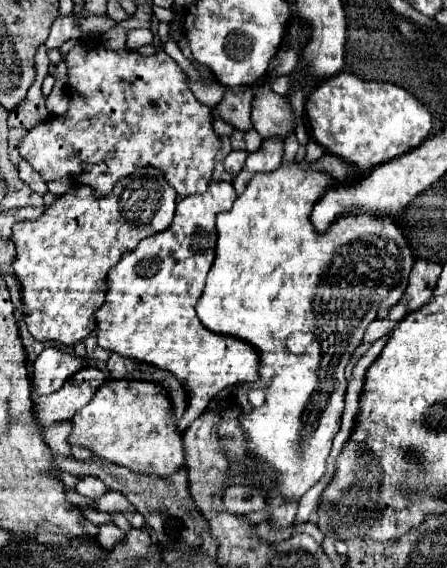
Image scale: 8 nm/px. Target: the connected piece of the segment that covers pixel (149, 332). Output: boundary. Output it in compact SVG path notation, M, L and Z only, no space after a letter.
M211 182L207 194L195 198L181 198L177 202L171 226L165 232L139 242L137 250L133 250L131 254L123 254L123 258L107 272L105 302L95 312L95 334L99 348L121 354L125 358L133 358L137 362L151 364L159 370L167 370L183 384L187 392L187 410L179 420L179 434L183 434L191 426L191 422L199 414L203 414L209 400L217 392L239 382L255 380L255 350L251 350L251 346L243 346L243 342L235 338L223 338L219 334L203 330L203 324L195 314L195 304L201 298L201 278L207 278L207 272L215 260L215 216L223 210L229 210L235 198L235 188L229 182Z

